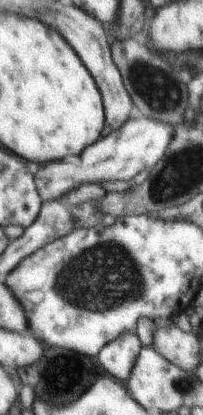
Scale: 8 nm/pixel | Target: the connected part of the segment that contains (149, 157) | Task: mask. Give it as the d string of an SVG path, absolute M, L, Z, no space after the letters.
M145 116L128 119L119 129L112 129L106 136L101 135L95 143L87 146L80 153L80 161L77 163L58 161L41 165L34 174L34 182L42 203L63 201L69 191L87 183L131 182L137 173L143 169L149 171L163 159L174 131L175 127Z

